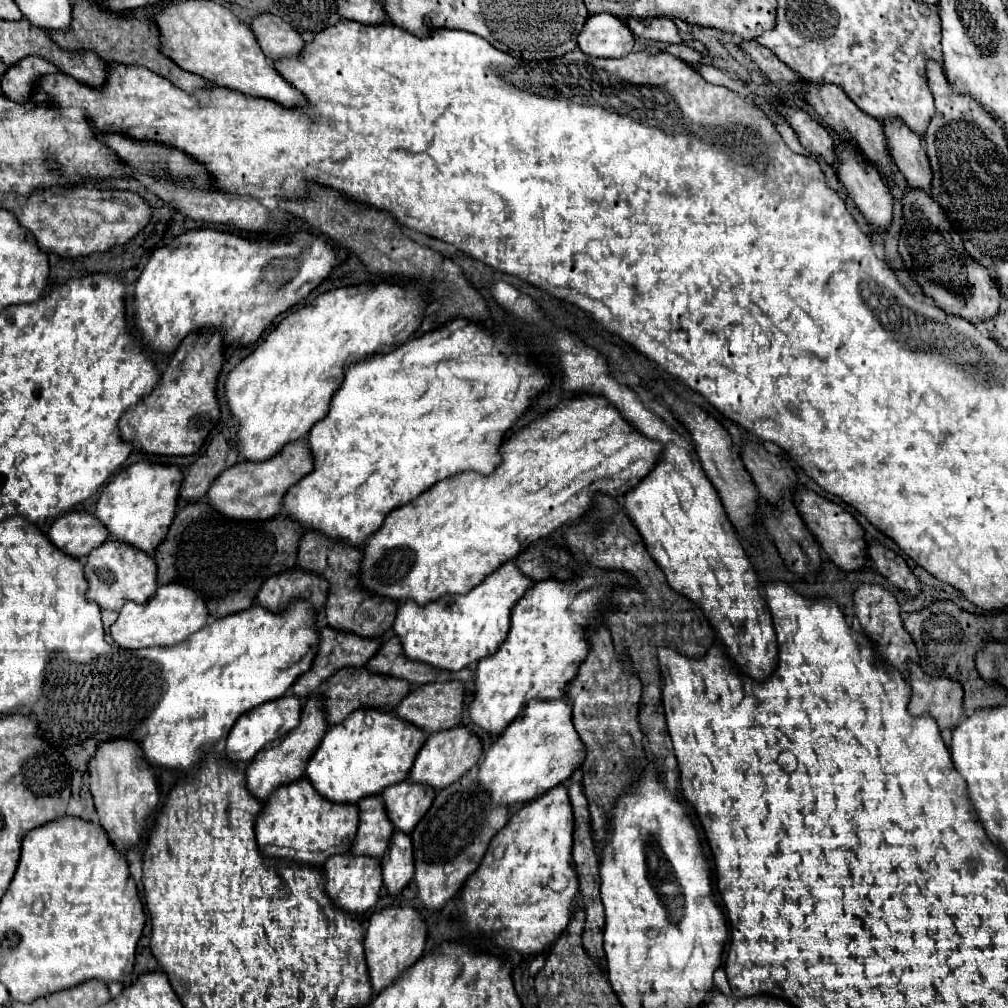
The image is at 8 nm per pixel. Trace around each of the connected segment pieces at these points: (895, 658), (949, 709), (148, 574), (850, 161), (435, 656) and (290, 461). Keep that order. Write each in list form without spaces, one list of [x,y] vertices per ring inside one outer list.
[[[861,584],[853,596],[853,602],[855,602],[855,614],[861,620],[861,628],[875,642],[879,656],[883,656],[887,662],[891,662],[895,668],[899,668],[905,674],[907,660],[917,660],[919,654],[913,644],[913,638],[903,628],[903,620],[899,614],[899,602],[895,600],[895,596],[889,590],[881,588],[879,584]]]
[[[917,662],[909,666],[909,682],[913,688],[909,712],[913,716],[929,712],[937,720],[941,730],[959,724],[963,716],[961,684],[947,676],[929,676],[919,668]]]
[[[107,540],[99,548],[95,548],[83,566],[85,578],[89,582],[87,600],[95,602],[103,610],[119,610],[123,602],[133,600],[137,604],[143,604],[153,596],[157,590],[157,568],[153,558],[149,558],[145,552],[117,540]]]
[[[843,142],[843,146],[837,146],[837,156],[839,156],[839,168],[837,168],[837,176],[843,182],[843,186],[849,192],[849,198],[855,202],[857,210],[865,216],[865,220],[877,228],[877,230],[885,230],[891,226],[893,220],[893,196],[887,188],[887,184],[881,180],[877,168],[873,164],[869,164],[865,158],[861,158],[857,154],[857,150]]]
[[[505,562],[465,596],[443,596],[425,606],[417,606],[413,600],[403,602],[397,610],[393,632],[399,636],[409,660],[457,672],[497,652],[509,632],[511,608],[529,586],[533,586],[533,582],[521,574],[513,562]]]
[[[291,442],[289,448],[281,450],[281,454],[267,462],[237,462],[235,466],[227,468],[221,472],[221,476],[217,476],[213,486],[209,486],[205,498],[211,508],[217,508],[217,512],[233,520],[269,520],[281,512],[281,500],[285,492],[311,470],[313,460],[307,442]]]

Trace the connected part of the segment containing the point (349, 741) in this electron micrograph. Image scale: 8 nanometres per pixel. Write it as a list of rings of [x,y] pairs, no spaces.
[[[353,712],[345,724],[329,726],[319,748],[307,762],[305,776],[323,798],[337,804],[357,804],[367,796],[381,794],[391,784],[407,780],[425,738],[423,730],[399,720],[391,712]]]

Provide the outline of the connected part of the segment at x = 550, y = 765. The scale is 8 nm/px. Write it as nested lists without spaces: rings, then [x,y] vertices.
[[[553,700],[553,702],[529,702],[517,720],[505,728],[505,732],[491,744],[491,748],[485,752],[485,758],[479,766],[477,784],[489,792],[489,798],[497,806],[513,806],[517,802],[531,802],[533,798],[543,796],[551,788],[563,784],[569,780],[575,768],[579,768],[585,752],[581,746],[581,740],[577,740],[577,732],[571,722],[569,702],[567,700]]]

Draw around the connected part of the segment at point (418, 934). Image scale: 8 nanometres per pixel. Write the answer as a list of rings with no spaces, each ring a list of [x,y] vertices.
[[[391,906],[381,912],[375,912],[369,918],[367,934],[365,934],[365,958],[369,968],[369,978],[375,994],[391,986],[407,968],[411,968],[421,956],[425,948],[425,922],[417,910],[411,906]]]

